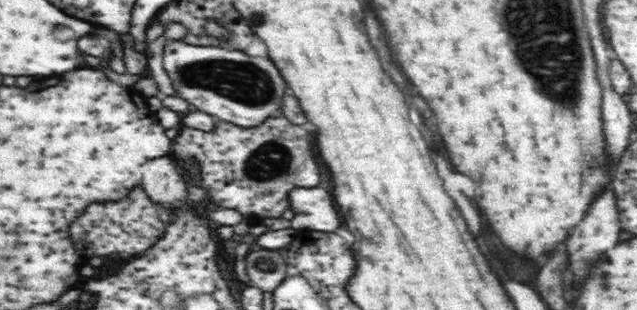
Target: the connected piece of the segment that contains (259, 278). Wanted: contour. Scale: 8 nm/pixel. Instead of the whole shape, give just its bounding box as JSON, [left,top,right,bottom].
[246,249,286,293]

